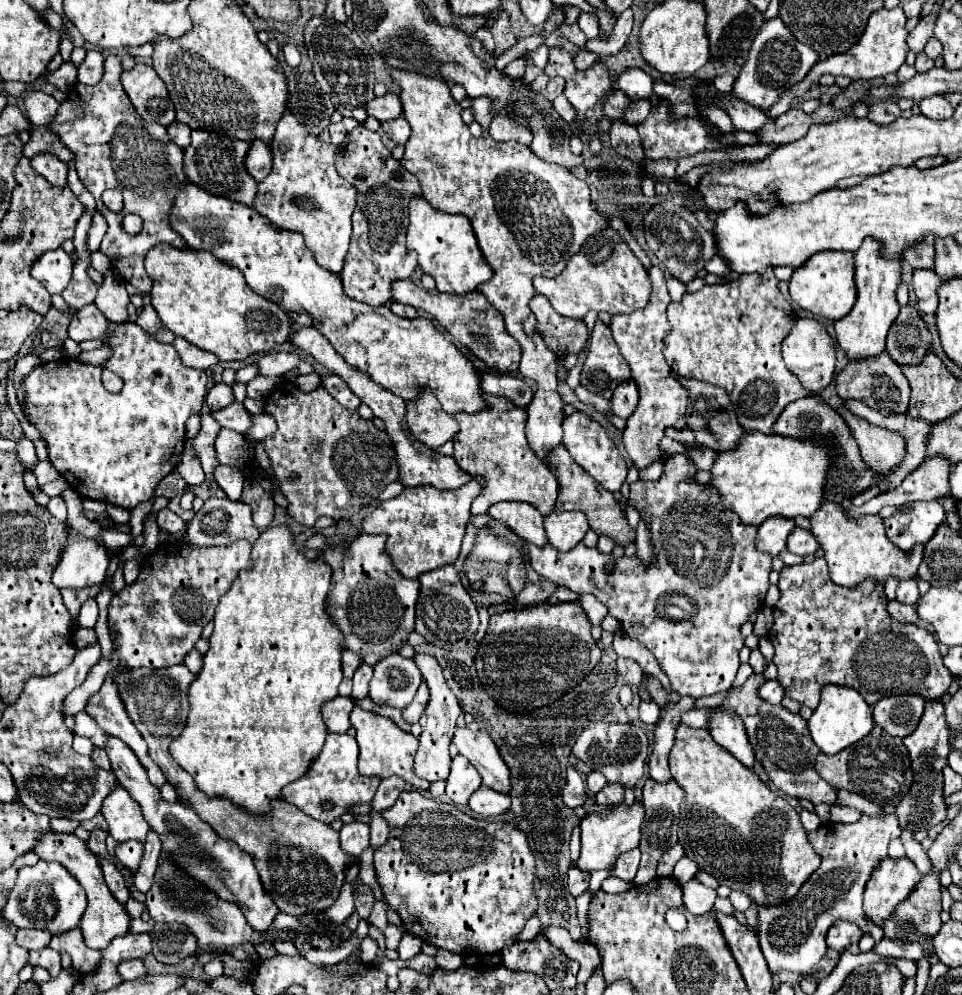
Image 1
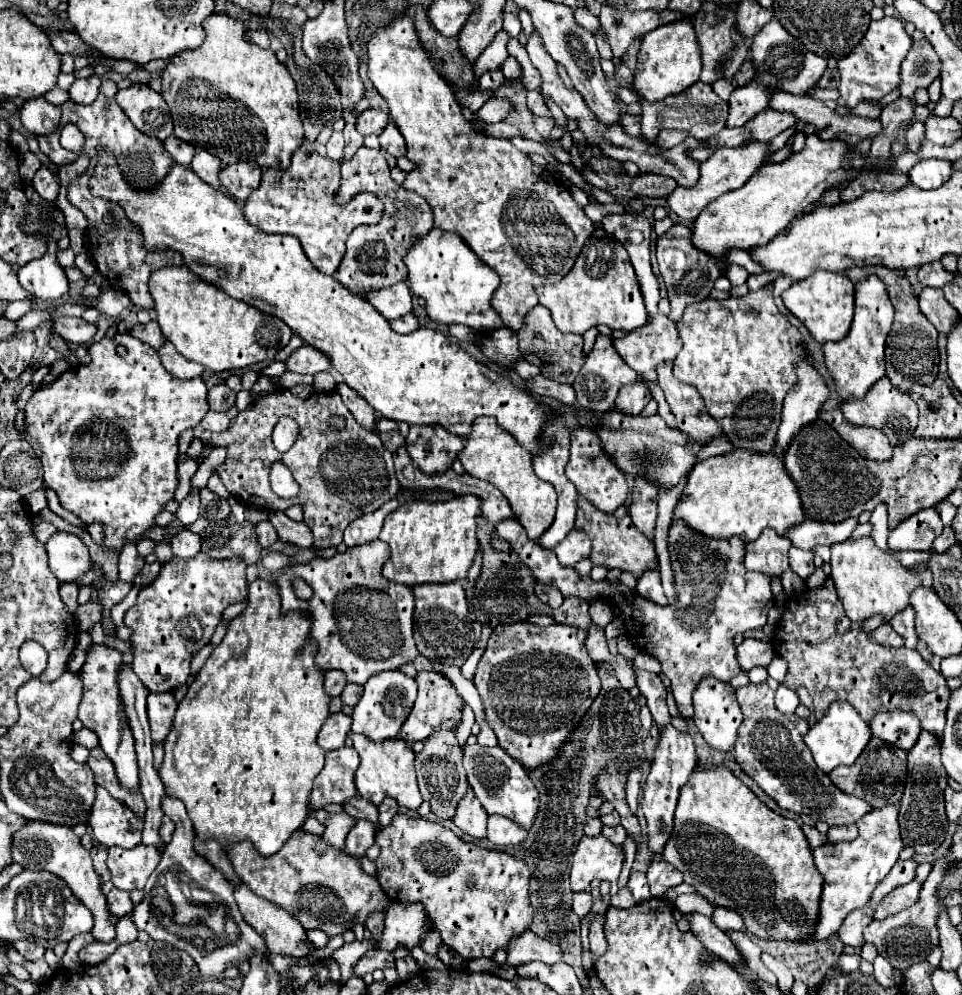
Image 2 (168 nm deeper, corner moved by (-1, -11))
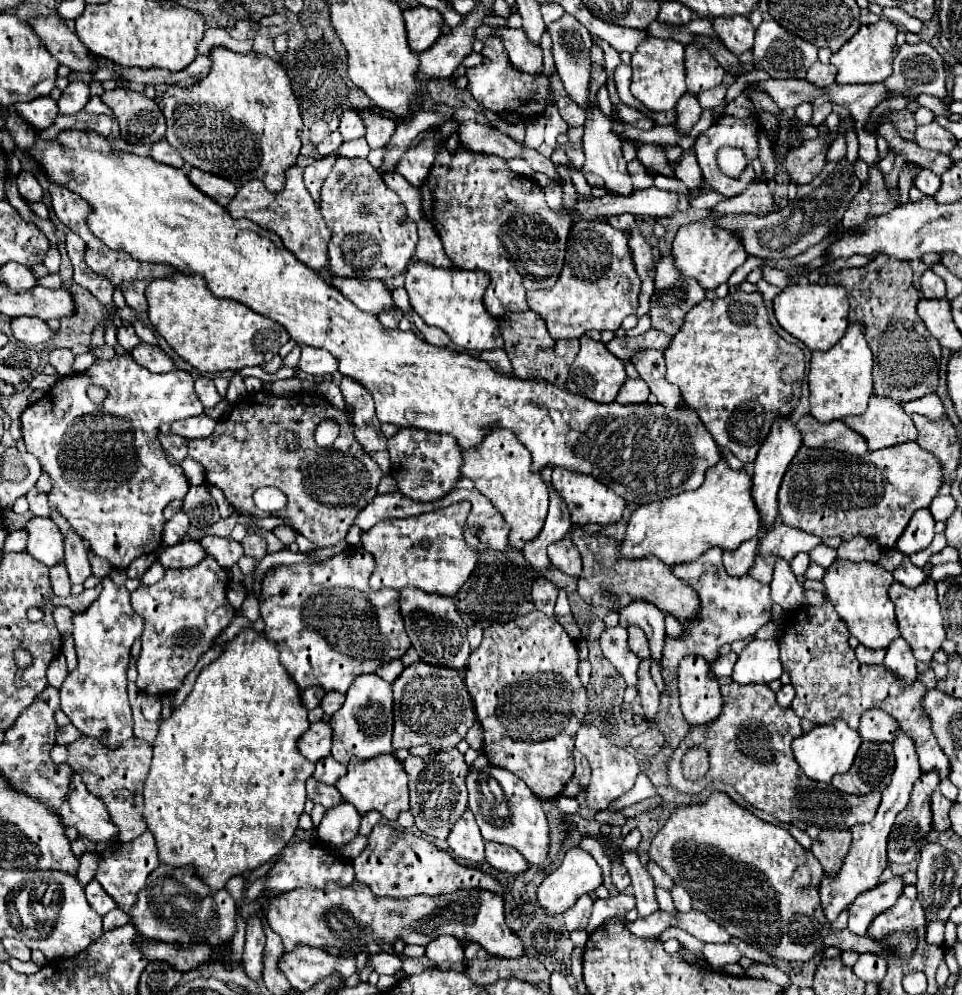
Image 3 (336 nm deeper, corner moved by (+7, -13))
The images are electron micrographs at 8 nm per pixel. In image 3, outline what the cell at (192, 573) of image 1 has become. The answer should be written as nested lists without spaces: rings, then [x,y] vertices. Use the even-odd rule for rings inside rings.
[[[208,556],[192,568],[168,568],[160,582],[152,586],[140,584],[132,592],[130,602],[134,612],[144,618],[142,650],[136,660],[138,690],[152,696],[164,696],[182,686],[184,676],[196,666],[200,656],[210,650],[212,640],[234,618],[234,608],[226,598],[228,582],[230,572]]]

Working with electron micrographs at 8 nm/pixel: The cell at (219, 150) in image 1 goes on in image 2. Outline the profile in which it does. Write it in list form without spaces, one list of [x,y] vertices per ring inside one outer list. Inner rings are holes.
[[[206,152],[204,160],[206,160],[206,164],[190,164],[190,168],[192,168],[206,184],[210,184],[212,188],[222,190],[222,186],[218,186],[218,172],[222,170],[222,164],[218,164],[218,158],[212,156],[210,152]]]

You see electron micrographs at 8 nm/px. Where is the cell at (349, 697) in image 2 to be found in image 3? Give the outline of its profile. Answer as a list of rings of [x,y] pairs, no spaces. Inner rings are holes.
[[[326,692],[326,696],[324,696],[324,700],[322,700],[322,708],[324,708],[324,712],[328,714],[328,716],[332,716],[336,710],[340,710],[340,706],[342,706],[342,702],[344,702],[344,694],[340,694],[340,692]]]

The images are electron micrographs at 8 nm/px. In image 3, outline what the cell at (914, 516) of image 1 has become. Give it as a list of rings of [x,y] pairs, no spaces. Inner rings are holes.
[[[918,510],[914,518],[908,522],[906,530],[902,532],[902,538],[898,538],[896,550],[910,556],[922,548],[926,548],[934,538],[934,518],[930,510]]]

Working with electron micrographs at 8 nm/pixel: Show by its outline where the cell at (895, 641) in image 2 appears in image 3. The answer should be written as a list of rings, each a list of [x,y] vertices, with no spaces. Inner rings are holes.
[[[866,646],[856,648],[856,658],[864,664],[880,664],[884,660],[886,650],[866,650]]]

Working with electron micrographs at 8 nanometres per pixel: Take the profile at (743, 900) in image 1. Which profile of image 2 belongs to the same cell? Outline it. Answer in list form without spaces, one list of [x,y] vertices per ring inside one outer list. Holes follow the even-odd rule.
[[[714,908],[714,912],[712,912],[712,922],[714,922],[722,932],[732,932],[732,930],[742,930],[742,928],[744,928],[742,916],[736,914],[734,910],[728,910],[728,908]]]

